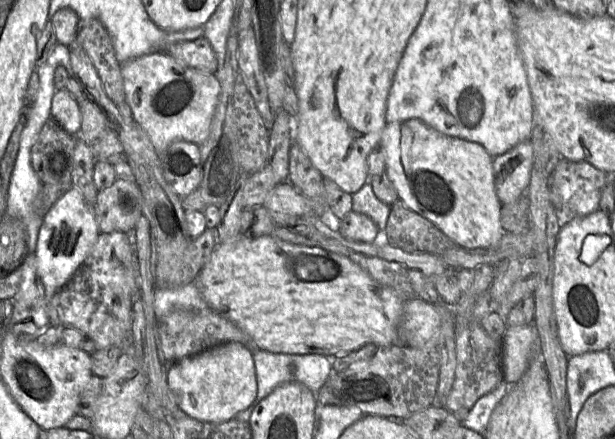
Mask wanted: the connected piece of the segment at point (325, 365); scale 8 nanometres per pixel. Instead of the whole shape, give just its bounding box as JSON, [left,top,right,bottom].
[233,349,332,423]

